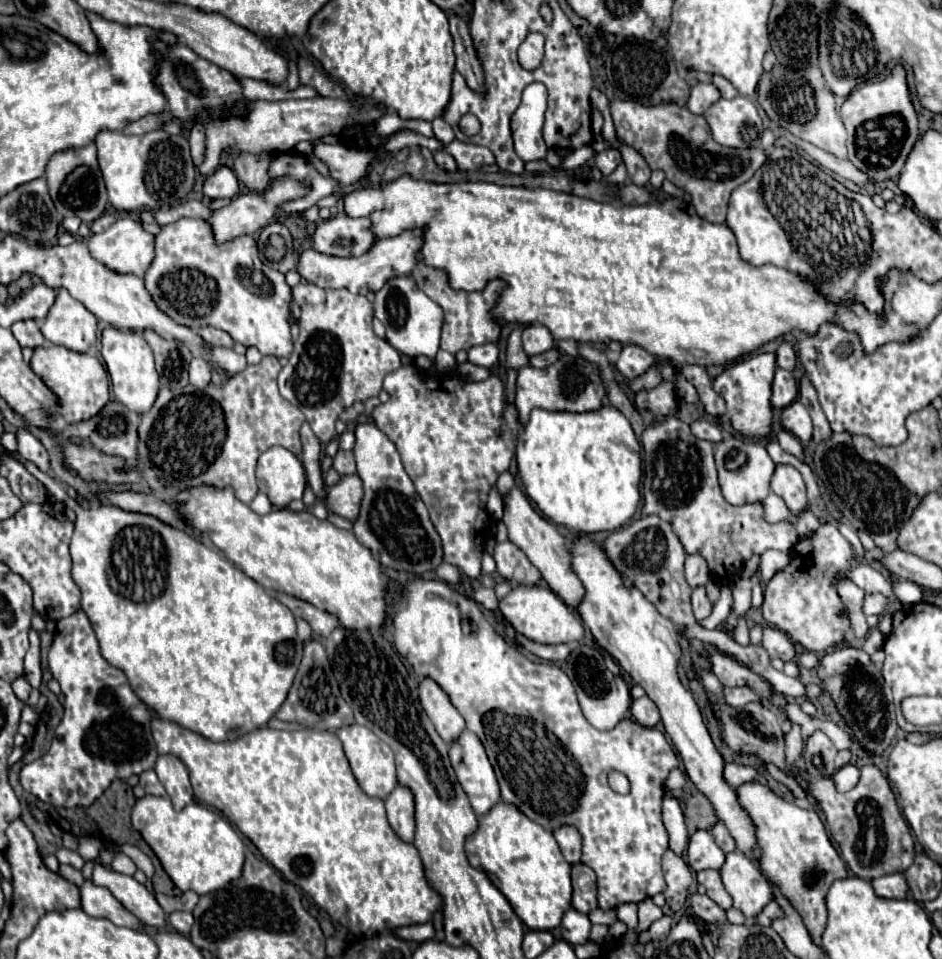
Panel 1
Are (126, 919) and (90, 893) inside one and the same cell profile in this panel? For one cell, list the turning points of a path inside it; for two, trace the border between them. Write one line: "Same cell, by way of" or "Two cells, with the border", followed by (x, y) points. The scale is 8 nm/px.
Same cell, by way of (106, 905)

